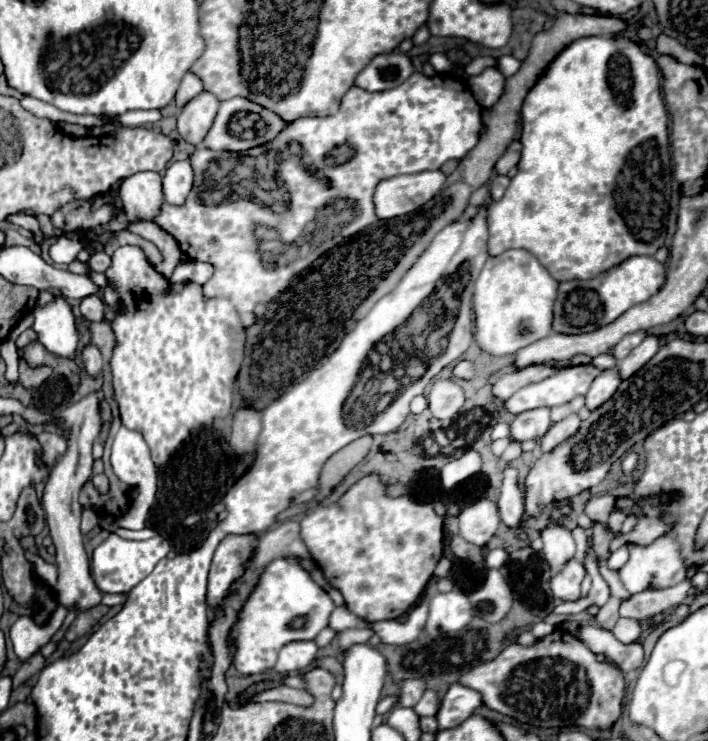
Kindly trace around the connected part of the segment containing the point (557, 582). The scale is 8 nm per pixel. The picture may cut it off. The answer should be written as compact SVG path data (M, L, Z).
M570 560L560 574L552 576L552 580L550 580L552 596L560 598L560 600L568 600L568 602L580 600L580 584L582 584L584 576L586 576L584 566L576 560Z

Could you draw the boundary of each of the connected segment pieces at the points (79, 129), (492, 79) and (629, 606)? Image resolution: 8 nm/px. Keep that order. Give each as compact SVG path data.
M58 122L60 130L64 130L70 136L90 136L92 130L86 126L78 126L78 124L68 124L68 122Z
M486 68L482 74L472 76L468 86L482 108L492 108L492 104L504 94L504 76L496 68Z
M646 590L624 600L620 606L620 616L630 616L638 622L646 622L656 614L676 606L678 604L666 604L666 590Z

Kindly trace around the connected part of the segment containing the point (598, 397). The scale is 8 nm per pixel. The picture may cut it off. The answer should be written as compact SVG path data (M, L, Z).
M604 370L590 386L588 394L586 394L586 408L592 412L596 410L600 404L604 404L606 400L612 398L612 394L618 390L620 386L620 376L618 370Z

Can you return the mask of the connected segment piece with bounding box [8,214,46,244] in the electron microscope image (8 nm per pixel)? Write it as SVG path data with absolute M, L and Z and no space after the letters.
M12 214L12 216L8 216L8 220L12 222L12 224L18 224L18 226L22 226L22 228L26 228L26 230L30 230L32 232L32 236L34 236L34 240L40 244L46 236L42 234L42 230L40 230L40 226L36 220L36 218L32 218L32 216L20 216L20 214Z

